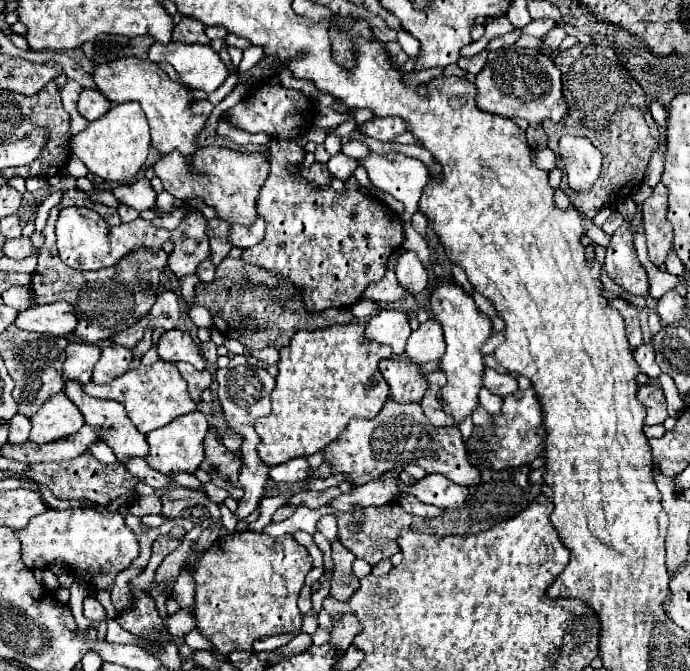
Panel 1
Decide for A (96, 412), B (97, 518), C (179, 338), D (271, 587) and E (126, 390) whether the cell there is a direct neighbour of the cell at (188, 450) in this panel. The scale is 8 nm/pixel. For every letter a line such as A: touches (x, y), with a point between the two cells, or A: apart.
A: touches (147, 445)
B: apart
C: apart
D: apart
E: touches (171, 421)

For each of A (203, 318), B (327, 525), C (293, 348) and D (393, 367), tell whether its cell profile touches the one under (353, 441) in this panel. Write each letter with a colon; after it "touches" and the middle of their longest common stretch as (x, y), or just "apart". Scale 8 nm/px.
A: apart
B: apart
C: touches (351, 420)
D: touches (403, 401)

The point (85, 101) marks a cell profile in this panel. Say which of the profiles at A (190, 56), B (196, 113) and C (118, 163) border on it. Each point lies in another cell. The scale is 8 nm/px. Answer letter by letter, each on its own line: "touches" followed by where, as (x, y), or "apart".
A: apart
B: touches (104, 96)
C: touches (102, 115)

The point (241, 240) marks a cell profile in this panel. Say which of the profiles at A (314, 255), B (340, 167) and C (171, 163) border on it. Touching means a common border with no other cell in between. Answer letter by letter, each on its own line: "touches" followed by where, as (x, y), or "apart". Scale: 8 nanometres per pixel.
A: touches (263, 236)
B: apart
C: touches (243, 224)

